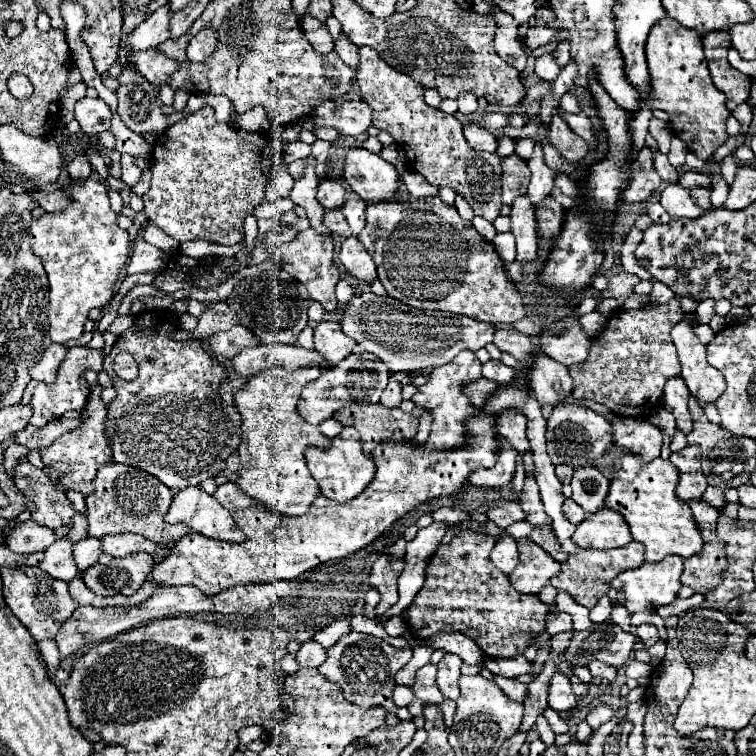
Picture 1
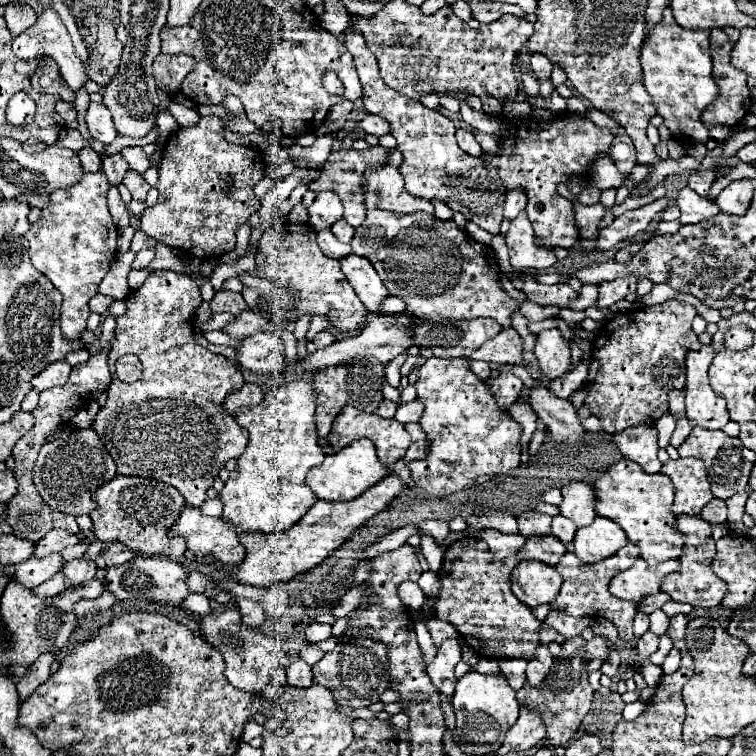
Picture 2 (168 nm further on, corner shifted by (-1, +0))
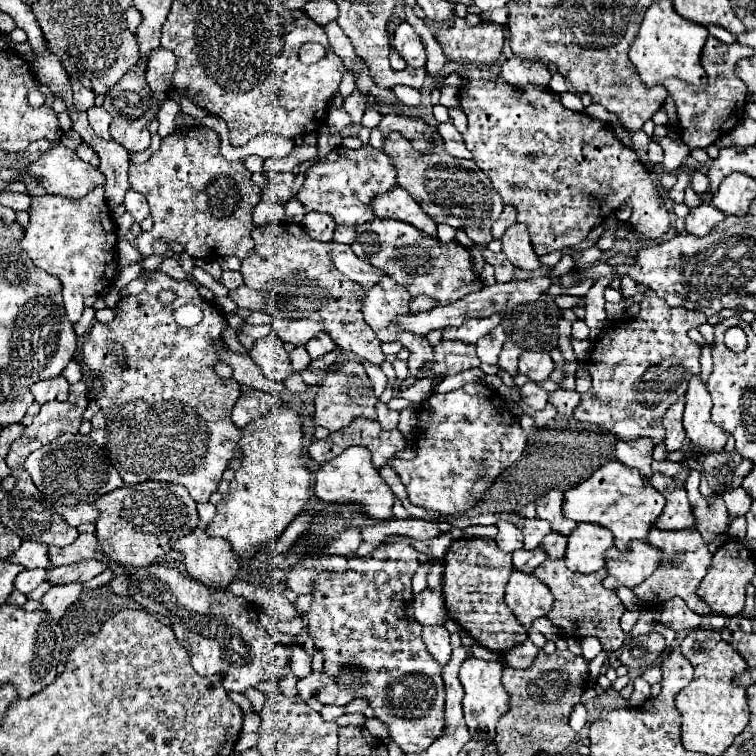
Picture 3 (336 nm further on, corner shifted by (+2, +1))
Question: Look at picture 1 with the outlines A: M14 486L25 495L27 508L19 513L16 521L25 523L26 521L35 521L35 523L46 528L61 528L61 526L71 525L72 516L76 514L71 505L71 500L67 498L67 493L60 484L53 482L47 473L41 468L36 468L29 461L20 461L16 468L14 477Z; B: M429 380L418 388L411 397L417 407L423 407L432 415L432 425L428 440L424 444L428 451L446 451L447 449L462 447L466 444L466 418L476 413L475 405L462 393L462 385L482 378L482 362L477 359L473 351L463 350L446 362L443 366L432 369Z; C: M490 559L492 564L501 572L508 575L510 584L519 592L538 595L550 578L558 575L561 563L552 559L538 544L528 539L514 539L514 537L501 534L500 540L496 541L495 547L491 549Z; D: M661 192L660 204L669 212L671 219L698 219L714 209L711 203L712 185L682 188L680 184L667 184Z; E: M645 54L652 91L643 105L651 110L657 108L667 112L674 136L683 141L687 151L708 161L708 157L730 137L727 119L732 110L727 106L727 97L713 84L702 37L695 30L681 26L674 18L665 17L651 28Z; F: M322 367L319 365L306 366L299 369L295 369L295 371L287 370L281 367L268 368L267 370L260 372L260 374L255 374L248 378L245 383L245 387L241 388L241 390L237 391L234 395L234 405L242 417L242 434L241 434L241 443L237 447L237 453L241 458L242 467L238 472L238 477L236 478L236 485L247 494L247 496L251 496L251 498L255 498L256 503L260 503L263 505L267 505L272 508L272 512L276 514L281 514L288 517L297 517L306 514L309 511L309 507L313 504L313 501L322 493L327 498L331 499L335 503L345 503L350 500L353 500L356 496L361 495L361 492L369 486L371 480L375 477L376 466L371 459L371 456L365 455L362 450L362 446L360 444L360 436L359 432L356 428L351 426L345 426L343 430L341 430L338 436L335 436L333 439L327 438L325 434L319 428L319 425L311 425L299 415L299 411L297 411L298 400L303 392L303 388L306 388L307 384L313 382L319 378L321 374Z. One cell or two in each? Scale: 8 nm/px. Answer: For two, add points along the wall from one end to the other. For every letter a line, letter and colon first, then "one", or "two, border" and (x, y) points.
A: one
B: one
C: two, border (516, 539), (517, 562), (508, 575)
D: two, border (688, 189), (688, 194), (692, 200), (704, 212)
E: one
F: two, border (331, 440), (327, 447), (321, 448), (311, 444), (304, 452), (308, 471), (322, 492)

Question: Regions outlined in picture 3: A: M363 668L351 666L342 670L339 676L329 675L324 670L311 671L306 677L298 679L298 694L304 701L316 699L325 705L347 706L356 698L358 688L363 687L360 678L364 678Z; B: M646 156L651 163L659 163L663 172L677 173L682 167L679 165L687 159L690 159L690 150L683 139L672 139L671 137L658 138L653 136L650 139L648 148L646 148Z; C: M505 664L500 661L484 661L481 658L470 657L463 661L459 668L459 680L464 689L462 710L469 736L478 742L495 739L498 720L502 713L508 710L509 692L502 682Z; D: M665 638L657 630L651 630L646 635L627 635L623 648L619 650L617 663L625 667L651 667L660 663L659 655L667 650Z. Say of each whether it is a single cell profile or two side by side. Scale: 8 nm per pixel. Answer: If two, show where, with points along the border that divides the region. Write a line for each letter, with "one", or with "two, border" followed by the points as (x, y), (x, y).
A: one
B: two, border (651, 139), (663, 151), (662, 161), (659, 163)
C: one
D: one

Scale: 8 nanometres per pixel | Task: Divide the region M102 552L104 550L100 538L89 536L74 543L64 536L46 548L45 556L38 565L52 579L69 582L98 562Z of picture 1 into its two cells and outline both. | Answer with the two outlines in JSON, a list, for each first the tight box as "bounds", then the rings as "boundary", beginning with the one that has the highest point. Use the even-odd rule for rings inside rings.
[{"bounds":[38,536,78,582],"boundary":[[[67,536],[55,540],[51,547],[44,551],[45,556],[42,562],[38,564],[41,570],[52,576],[52,579],[63,580],[64,582],[69,582],[78,576],[78,568],[72,555],[73,545],[74,542]]]},{"bounds":[72,537,104,573],"boundary":[[[87,537],[75,542],[72,548],[73,559],[78,568],[78,573],[83,573],[92,564],[98,562],[99,556],[104,552],[100,538]]]}]

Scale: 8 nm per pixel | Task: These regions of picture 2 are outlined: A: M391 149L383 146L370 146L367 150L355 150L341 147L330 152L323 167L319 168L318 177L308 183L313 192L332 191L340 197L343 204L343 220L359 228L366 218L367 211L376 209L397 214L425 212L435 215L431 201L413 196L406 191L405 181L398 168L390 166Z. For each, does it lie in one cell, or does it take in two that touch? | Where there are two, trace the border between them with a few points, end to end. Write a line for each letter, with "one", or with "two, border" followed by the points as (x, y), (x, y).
A: two, border (388, 165), (375, 170), (368, 169), (364, 173), (362, 186), (367, 210)

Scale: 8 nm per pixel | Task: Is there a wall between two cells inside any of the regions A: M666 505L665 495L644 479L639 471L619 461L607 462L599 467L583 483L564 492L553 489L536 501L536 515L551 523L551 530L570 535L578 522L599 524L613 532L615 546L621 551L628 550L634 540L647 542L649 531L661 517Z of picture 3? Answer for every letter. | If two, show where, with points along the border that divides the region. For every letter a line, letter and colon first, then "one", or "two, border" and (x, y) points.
A: two, border (565, 492), (562, 511), (569, 518), (578, 521)

